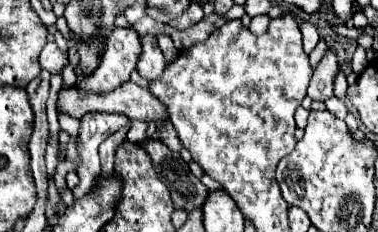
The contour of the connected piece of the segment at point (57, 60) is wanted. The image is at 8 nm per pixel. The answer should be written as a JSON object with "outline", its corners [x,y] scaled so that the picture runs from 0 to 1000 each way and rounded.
{"outline":[[[130,177],[130,185],[114,203],[108,237],[103,237],[103,272],[108,272],[108,289],[124,297],[130,315],[151,315],[151,306],[161,306],[161,297],[172,289],[177,246],[172,246],[172,228],[156,220],[156,203],[151,203],[140,177]]]}

